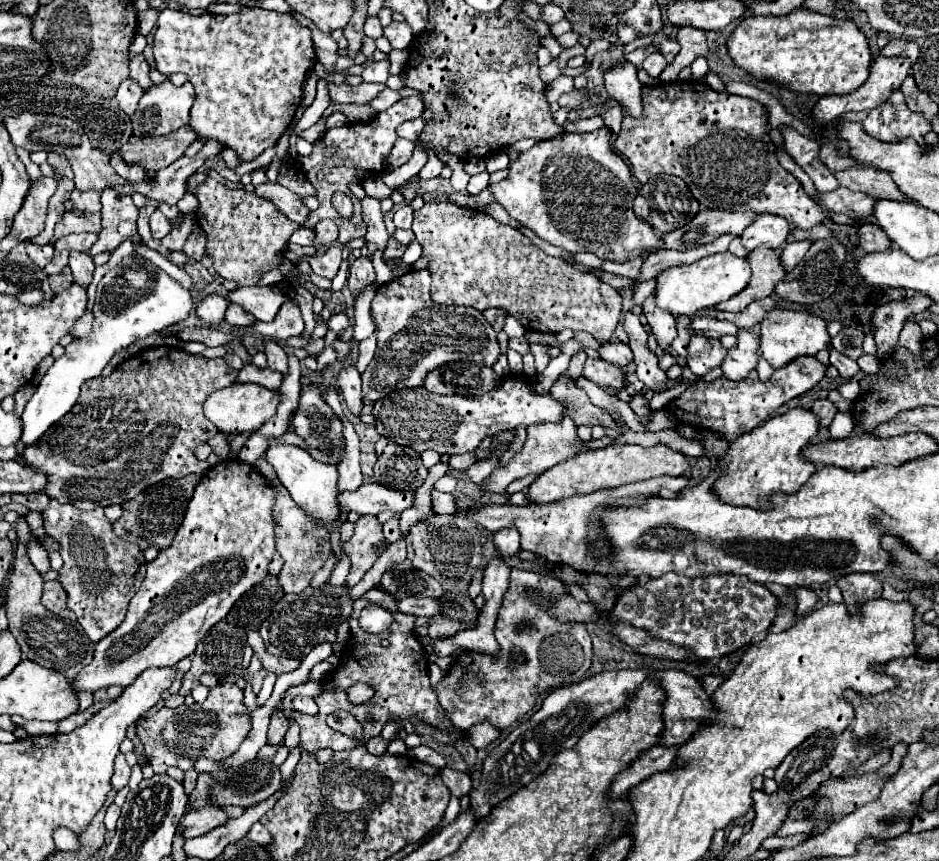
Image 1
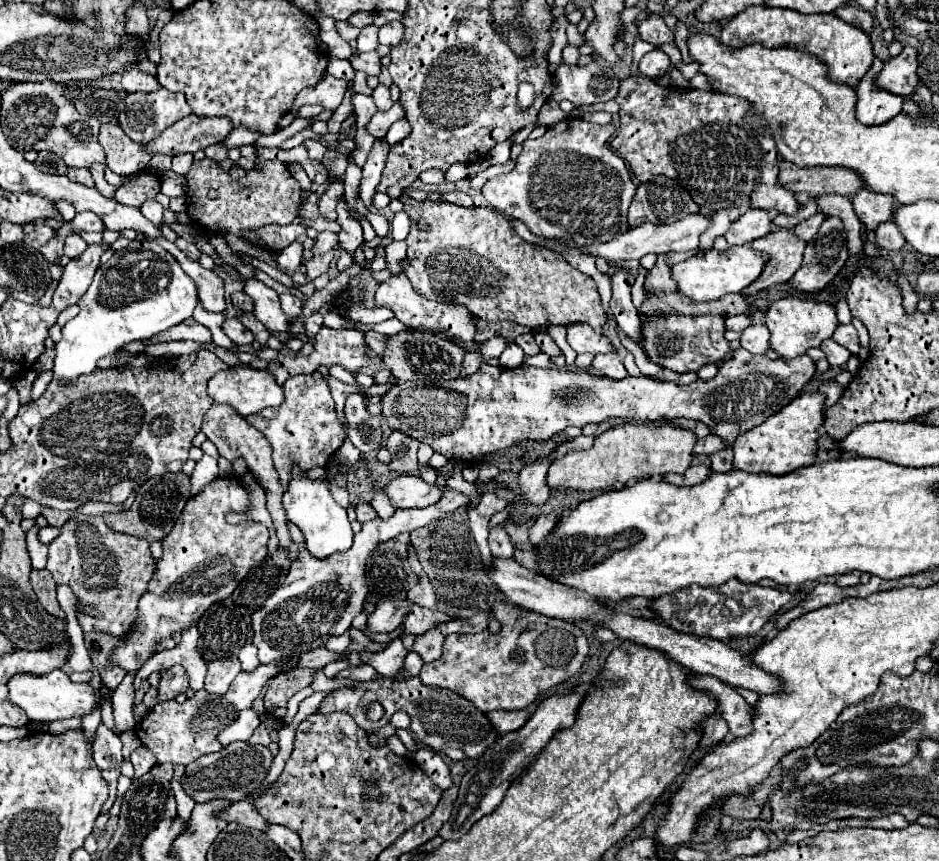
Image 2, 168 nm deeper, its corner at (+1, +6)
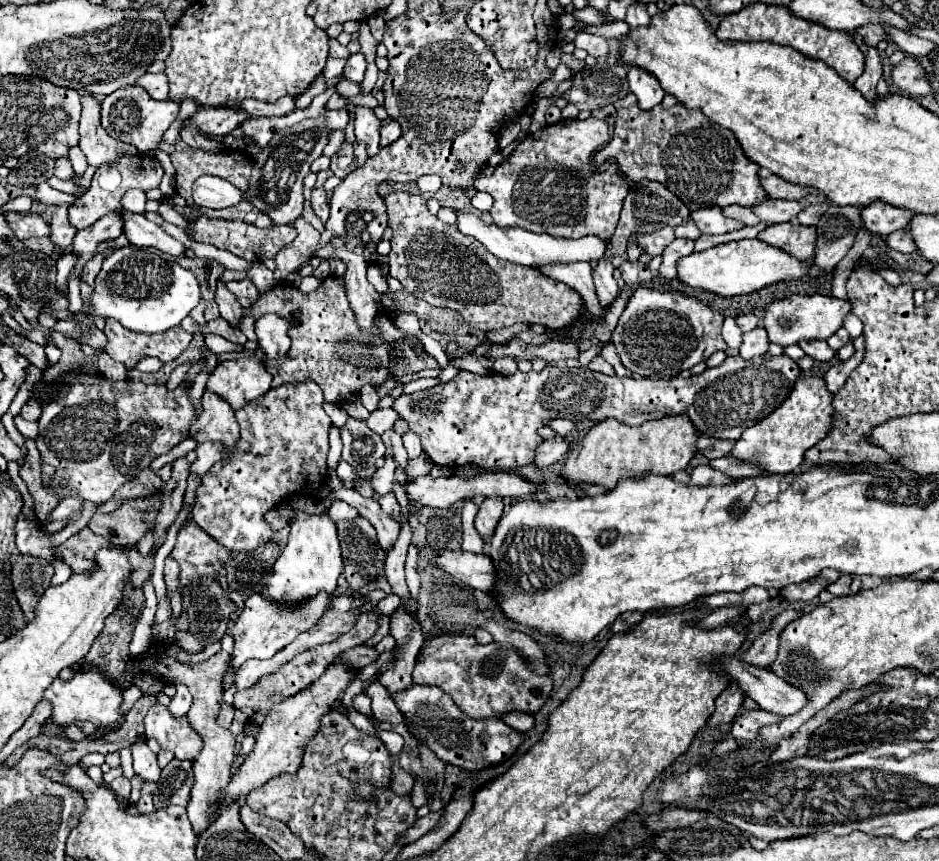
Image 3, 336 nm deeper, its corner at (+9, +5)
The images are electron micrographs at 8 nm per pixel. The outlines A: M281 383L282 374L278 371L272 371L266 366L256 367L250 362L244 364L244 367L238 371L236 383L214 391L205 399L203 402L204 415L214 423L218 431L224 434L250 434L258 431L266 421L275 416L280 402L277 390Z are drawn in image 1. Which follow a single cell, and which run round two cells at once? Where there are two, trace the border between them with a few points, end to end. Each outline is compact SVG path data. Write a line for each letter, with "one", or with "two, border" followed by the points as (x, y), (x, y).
A: two, border (237, 380), (262, 384), (276, 391)

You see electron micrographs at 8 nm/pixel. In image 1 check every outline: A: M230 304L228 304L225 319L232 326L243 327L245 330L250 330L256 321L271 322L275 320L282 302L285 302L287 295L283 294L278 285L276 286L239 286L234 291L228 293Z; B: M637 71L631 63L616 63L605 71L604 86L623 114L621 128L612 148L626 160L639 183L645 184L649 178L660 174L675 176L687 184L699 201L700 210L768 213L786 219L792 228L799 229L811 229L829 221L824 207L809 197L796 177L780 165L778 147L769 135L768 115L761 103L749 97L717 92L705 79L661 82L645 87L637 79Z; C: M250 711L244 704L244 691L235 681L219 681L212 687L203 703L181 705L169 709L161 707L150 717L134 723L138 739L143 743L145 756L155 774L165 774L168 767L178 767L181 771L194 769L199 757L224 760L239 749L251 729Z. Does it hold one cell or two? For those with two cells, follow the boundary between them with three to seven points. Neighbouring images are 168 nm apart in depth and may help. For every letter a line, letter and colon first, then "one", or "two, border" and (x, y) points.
A: two, border (230, 303), (240, 304), (256, 320)
B: two, border (643, 86), (639, 91), (642, 110), (638, 115), (632, 115), (618, 104)
C: one

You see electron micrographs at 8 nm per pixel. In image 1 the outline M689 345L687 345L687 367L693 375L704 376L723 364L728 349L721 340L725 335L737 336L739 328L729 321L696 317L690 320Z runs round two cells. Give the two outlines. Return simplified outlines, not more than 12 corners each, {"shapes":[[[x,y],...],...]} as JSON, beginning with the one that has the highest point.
{"shapes":[[[696,317],[690,335],[722,340],[737,336],[739,328],[729,321]],[[690,335],[687,367],[704,376],[723,364],[721,340]]]}

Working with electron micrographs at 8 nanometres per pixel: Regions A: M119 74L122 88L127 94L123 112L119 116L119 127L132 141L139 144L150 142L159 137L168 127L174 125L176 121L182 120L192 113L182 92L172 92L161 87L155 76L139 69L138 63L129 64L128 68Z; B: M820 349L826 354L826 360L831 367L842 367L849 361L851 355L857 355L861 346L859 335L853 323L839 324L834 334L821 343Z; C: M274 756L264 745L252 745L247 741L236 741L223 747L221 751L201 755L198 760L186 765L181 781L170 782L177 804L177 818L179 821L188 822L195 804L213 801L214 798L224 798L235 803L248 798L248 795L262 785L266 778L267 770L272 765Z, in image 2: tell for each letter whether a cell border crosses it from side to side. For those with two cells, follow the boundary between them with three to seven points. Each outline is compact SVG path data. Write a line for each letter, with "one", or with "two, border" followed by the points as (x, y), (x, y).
A: two, border (160, 85), (154, 90), (127, 94)
B: two, border (830, 338), (841, 344), (852, 354)
C: two, border (179, 781), (183, 790), (195, 803)

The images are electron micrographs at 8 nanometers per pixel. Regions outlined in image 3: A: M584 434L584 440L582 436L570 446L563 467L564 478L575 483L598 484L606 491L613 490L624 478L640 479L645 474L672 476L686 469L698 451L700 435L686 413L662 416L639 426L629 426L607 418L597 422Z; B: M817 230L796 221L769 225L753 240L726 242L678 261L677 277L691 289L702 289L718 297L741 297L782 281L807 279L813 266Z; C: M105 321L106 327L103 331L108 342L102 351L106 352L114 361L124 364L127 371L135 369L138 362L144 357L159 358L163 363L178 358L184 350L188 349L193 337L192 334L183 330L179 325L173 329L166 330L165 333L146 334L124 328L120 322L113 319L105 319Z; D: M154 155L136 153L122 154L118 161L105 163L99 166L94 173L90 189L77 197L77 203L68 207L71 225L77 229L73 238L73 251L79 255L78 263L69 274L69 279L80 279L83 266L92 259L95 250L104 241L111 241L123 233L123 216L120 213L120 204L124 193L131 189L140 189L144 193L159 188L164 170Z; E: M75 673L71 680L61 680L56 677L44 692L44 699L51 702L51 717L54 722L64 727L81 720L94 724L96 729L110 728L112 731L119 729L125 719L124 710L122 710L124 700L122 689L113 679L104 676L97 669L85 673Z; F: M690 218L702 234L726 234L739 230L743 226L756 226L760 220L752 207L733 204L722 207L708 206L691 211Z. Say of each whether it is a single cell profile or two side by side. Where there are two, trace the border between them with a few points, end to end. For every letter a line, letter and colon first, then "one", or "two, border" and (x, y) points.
A: one
B: two, border (757, 238), (783, 249), (799, 259), (812, 258)
C: one
D: two, border (119, 211), (110, 211), (90, 225), (77, 230)
E: one
F: two, border (723, 209), (721, 212), (724, 215), (738, 219), (743, 225)

